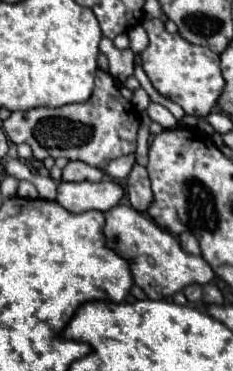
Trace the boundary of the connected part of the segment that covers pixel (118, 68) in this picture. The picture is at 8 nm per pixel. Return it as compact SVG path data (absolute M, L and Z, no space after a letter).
M102 38L100 42L100 52L108 58L108 68L114 78L124 82L128 76L134 74L134 52L128 50L118 50L110 38Z

